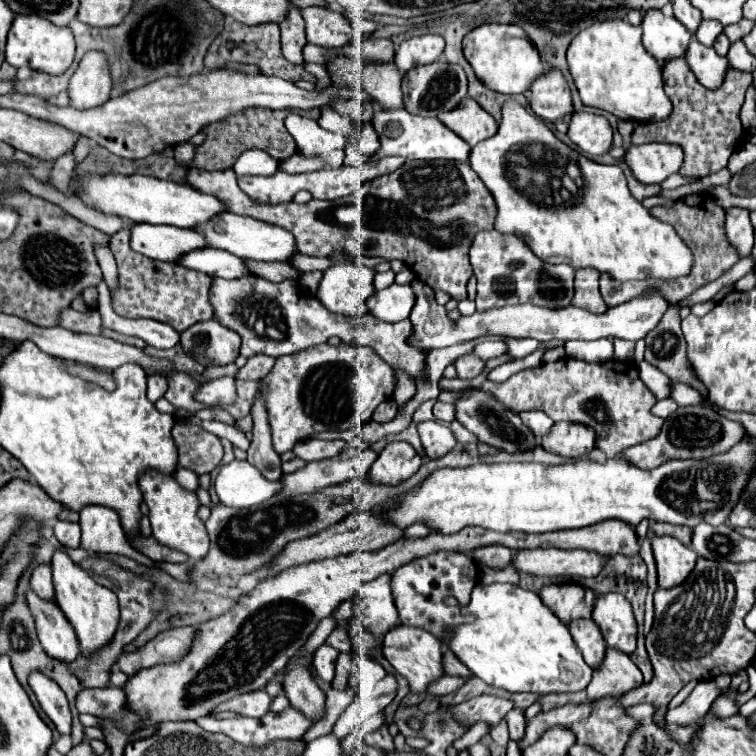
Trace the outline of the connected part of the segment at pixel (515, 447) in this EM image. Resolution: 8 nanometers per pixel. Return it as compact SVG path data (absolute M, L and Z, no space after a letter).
M468 388L468 396L464 396L460 402L456 402L456 420L466 426L480 442L486 442L492 448L498 448L502 452L526 452L536 448L536 438L532 436L532 430L524 426L518 414L504 408L496 398L492 398L486 392Z

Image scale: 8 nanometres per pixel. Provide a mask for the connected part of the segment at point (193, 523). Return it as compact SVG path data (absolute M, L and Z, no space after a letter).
M146 470L138 478L138 486L150 510L148 518L152 524L152 536L160 544L188 554L190 560L200 560L202 556L206 556L210 540L204 522L198 518L198 508L200 508L198 496L194 492L188 492L186 488L180 488L180 484L176 484L176 478L172 474L164 474L160 470Z

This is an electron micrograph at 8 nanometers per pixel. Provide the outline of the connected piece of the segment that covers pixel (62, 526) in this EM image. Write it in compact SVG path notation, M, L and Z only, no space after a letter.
M58 520L56 526L54 526L54 534L68 548L80 546L82 530L80 530L80 524L78 522L62 522L62 520Z

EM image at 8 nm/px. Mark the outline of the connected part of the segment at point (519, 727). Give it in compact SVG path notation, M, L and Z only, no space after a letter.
M512 708L512 710L508 712L508 716L506 716L504 720L508 722L508 730L510 730L510 738L512 738L514 742L518 742L518 740L522 738L522 734L524 734L524 726L526 726L526 718L524 718L524 710L520 710L520 708Z

